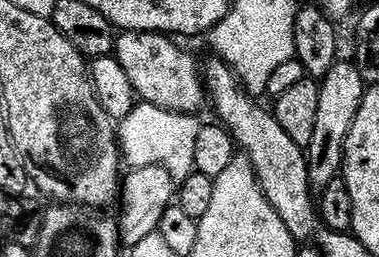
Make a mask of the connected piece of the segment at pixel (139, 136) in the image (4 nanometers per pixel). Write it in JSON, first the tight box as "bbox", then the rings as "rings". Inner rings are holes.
{"bbox":[118,101,204,199],"rings":[[[152,101],[136,103],[118,123],[118,143],[122,151],[129,152],[135,148],[145,150],[143,164],[159,168],[164,172],[161,178],[169,182],[169,195],[176,199],[182,184],[189,175],[196,171],[194,164],[195,141],[199,138],[204,123],[197,114],[168,111]]]}

